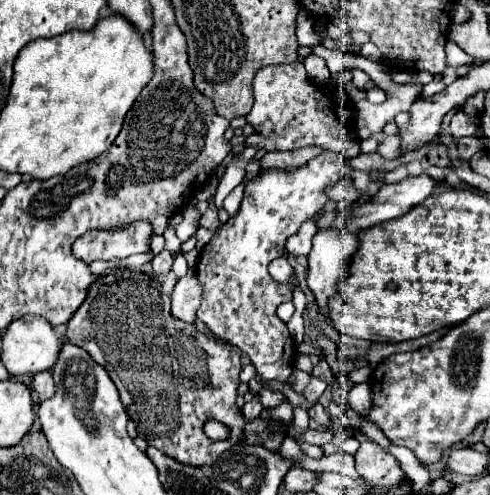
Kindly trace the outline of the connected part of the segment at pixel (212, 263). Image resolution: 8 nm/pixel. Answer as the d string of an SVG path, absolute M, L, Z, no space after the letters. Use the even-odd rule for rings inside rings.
M331 150L297 168L261 170L245 186L239 212L215 230L211 242L201 252L197 276L203 286L203 302L197 318L217 338L243 350L263 380L287 382L297 354L295 340L285 322L277 318L277 306L291 300L291 290L279 286L267 272L267 266L285 254L287 238L297 234L299 226L329 202L327 188L339 180L351 182L351 174L353 168L343 154Z

